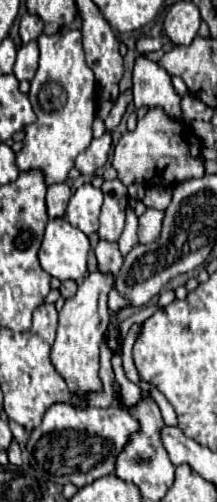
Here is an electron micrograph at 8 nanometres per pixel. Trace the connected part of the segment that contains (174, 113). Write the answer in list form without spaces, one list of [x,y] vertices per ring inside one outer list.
[[[140,55],[132,69],[134,105],[136,107],[162,107],[170,117],[180,117],[180,97],[174,93],[170,75],[156,61]]]

